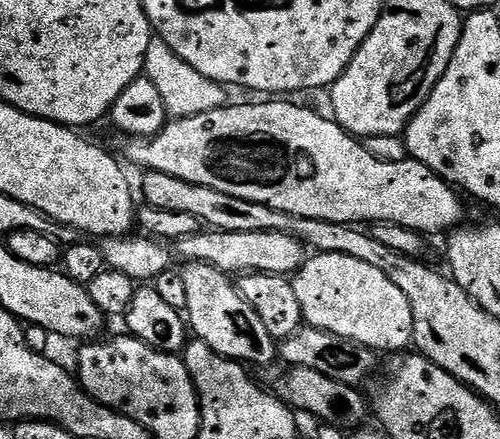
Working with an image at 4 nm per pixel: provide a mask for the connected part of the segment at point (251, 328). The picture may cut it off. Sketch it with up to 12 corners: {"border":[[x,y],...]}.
{"border":[[183,264],[188,325],[220,356],[276,361],[274,337],[227,274]]}

